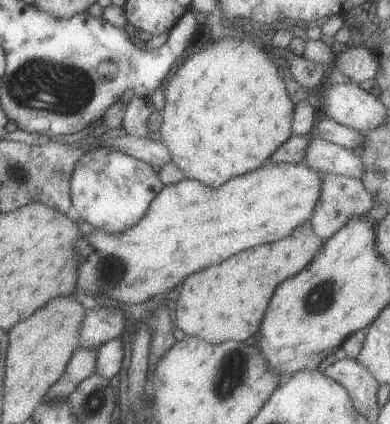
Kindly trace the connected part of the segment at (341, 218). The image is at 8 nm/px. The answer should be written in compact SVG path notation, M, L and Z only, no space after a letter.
M322 174L319 198L309 222L314 231L325 240L331 238L342 226L357 217L366 216L374 207L373 195L364 187L360 178L347 175Z

